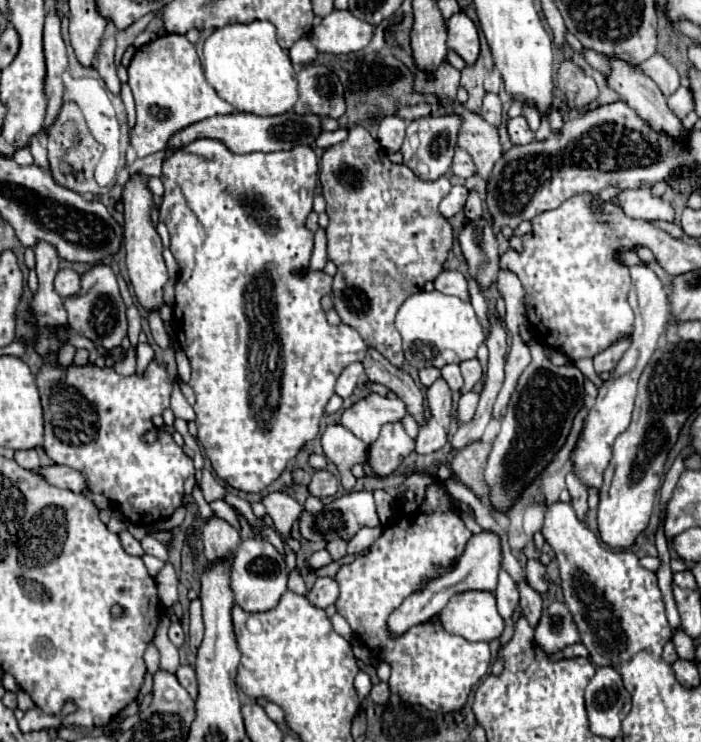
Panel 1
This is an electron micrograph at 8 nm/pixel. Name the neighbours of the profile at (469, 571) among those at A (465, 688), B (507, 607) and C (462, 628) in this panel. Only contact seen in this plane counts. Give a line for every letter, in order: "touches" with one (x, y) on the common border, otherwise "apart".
A: touches (396, 609)
B: touches (497, 579)
C: touches (460, 593)

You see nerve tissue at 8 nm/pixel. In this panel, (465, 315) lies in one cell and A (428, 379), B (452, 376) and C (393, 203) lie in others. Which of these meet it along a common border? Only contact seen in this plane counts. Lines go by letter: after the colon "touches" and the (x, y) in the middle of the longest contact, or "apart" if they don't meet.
A: touches (430, 366)
B: touches (450, 363)
C: touches (396, 327)

